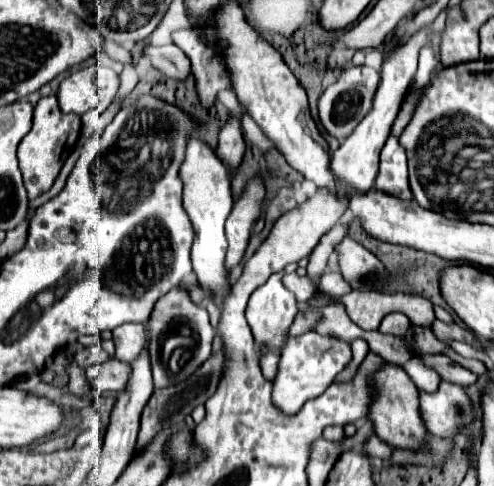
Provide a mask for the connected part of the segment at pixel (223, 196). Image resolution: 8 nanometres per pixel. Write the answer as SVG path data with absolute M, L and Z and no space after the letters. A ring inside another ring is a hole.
M191 138L191 144L187 146L187 156L179 172L185 188L183 188L183 208L191 218L195 240L191 246L191 260L193 270L197 274L197 280L201 288L215 300L223 300L233 284L231 270L225 266L227 256L227 236L225 236L225 220L231 214L233 208L233 196L231 196L231 180L227 166L217 158L217 154L199 138Z

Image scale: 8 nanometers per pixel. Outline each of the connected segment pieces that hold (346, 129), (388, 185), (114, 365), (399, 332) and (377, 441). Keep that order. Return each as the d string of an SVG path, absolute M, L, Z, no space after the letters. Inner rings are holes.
M353 66L341 72L339 80L335 84L331 84L319 98L319 118L321 124L327 128L327 132L331 136L335 136L339 142L343 142L355 128L355 124L359 124L359 120L363 120L363 116L371 110L373 104L373 94L375 88L379 84L379 72L367 66Z
M389 136L387 144L381 152L381 168L375 182L377 188L391 192L391 196L399 196L403 200L413 198L407 180L407 156L397 136Z
M111 358L111 360L107 360L107 364L87 368L85 374L87 374L87 380L91 382L91 386L99 394L121 392L131 378L131 364Z
M391 312L383 318L381 326L379 326L379 332L381 334L393 334L393 336L399 336L403 338L407 334L407 330L411 328L411 320L401 314L401 312Z
M373 434L373 436L369 438L369 442L365 444L365 450L367 450L373 458L377 458L377 460L389 460L391 454L393 454L393 448L387 446L377 434Z

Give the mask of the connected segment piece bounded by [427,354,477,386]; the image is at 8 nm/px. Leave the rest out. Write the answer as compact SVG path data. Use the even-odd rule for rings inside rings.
M433 354L433 356L427 356L427 360L431 360L431 366L435 370L439 370L443 380L447 380L447 382L453 382L453 384L459 384L459 386L471 386L471 384L477 382L477 376L473 372L459 366L457 362L453 362L445 354Z

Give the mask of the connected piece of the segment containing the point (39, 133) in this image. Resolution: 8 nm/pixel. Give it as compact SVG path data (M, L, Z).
M43 96L37 106L35 106L35 114L33 114L33 128L31 132L21 140L19 144L19 168L23 172L23 182L29 194L29 200L35 200L37 196L45 194L55 178L59 176L65 160L69 158L69 154L75 150L77 142L81 136L81 118L75 114L65 114L59 108L57 96Z

